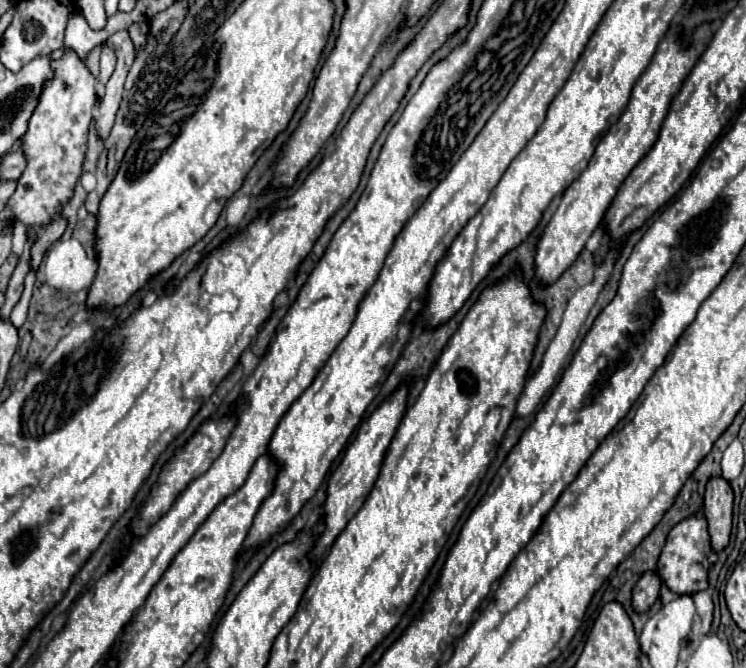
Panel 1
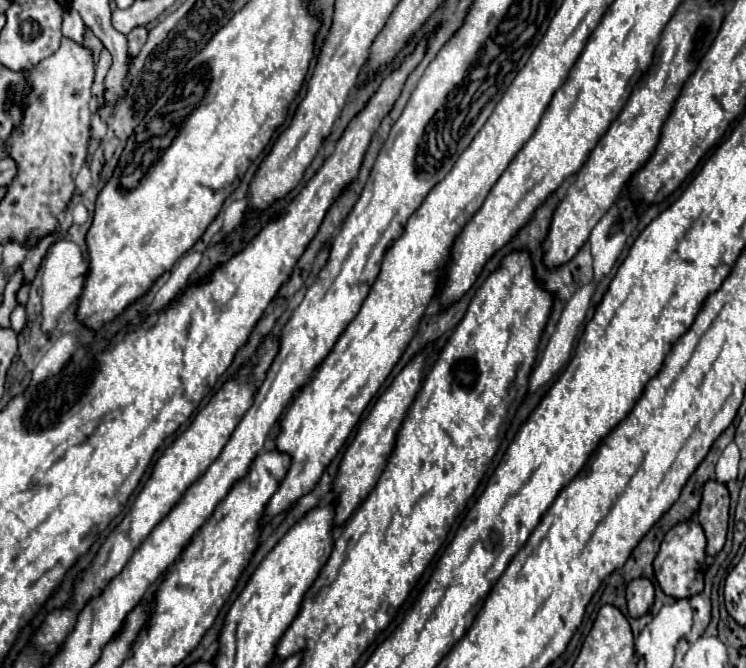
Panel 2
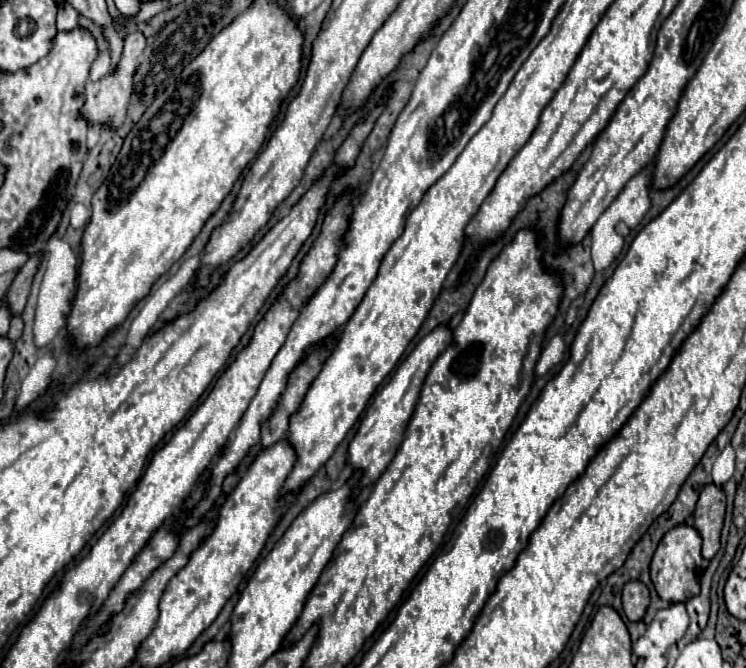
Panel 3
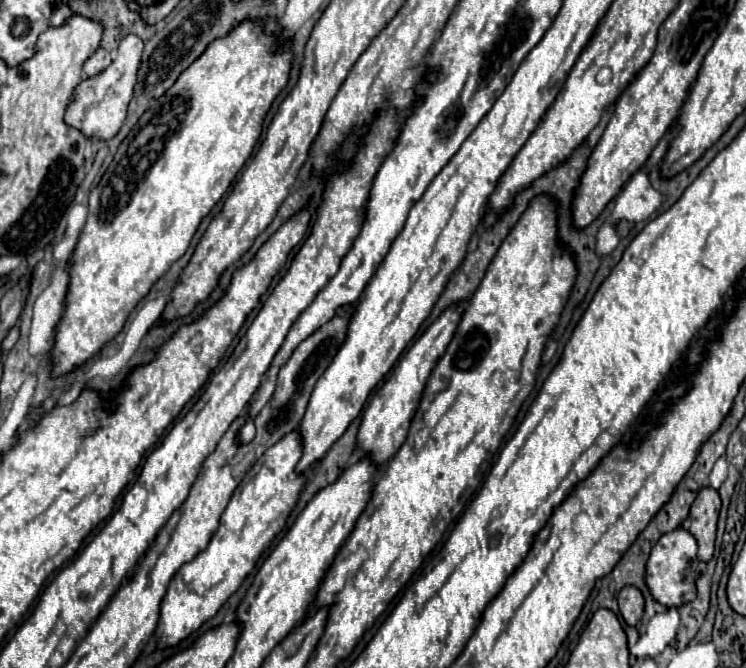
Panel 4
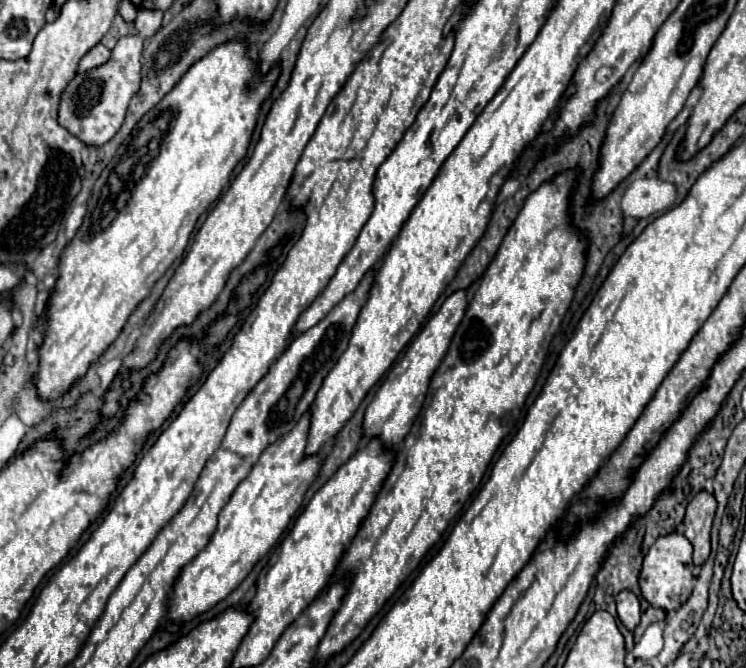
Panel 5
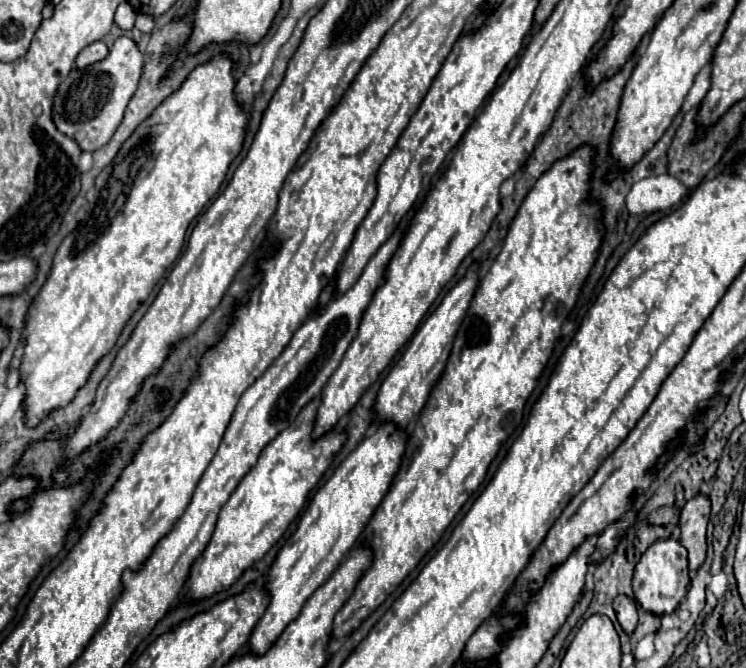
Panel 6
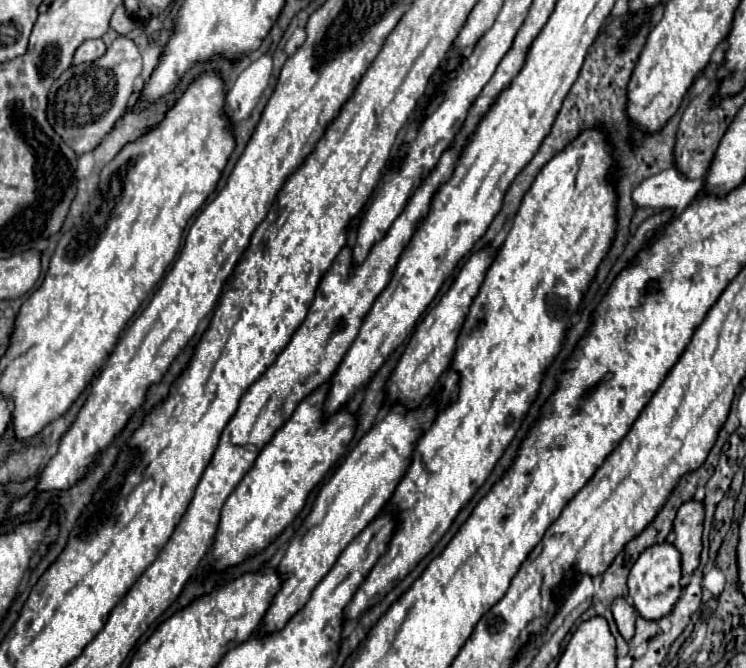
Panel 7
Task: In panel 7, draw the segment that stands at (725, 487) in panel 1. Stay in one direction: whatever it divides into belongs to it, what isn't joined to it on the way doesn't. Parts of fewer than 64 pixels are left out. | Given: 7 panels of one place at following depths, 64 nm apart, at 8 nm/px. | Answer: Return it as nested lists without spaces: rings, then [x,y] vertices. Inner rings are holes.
[[[698,500],[684,502],[674,520],[674,546],[682,552],[682,572],[690,576],[700,564],[704,530],[704,504]]]

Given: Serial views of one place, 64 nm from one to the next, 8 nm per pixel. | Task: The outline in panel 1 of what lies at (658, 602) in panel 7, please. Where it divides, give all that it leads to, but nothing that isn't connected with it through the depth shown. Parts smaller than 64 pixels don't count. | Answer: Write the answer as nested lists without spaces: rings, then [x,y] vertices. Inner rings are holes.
[[[702,514],[690,516],[682,522],[678,522],[664,544],[664,550],[660,554],[660,566],[658,574],[662,576],[664,584],[676,592],[676,594],[696,594],[700,590],[708,588],[708,570],[710,570],[710,534],[708,534],[708,522]]]

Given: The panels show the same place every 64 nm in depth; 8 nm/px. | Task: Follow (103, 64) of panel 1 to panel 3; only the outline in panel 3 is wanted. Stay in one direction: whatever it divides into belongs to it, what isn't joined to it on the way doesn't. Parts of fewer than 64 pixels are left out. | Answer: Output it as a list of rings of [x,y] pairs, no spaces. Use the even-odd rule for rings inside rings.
[[[106,50],[106,52],[100,52],[98,58],[94,60],[92,70],[90,70],[90,78],[92,78],[92,82],[98,82],[98,80],[104,78],[108,72],[110,72],[110,52]]]

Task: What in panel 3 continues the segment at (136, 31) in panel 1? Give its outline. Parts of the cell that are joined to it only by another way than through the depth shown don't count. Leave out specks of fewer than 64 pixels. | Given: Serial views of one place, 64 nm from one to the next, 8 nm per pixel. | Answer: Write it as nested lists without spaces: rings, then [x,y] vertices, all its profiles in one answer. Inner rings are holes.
[[[130,32],[124,40],[124,52],[122,52],[122,60],[118,68],[98,82],[88,82],[86,102],[82,108],[82,114],[88,122],[104,122],[104,124],[112,124],[114,128],[118,128],[124,122],[126,108],[128,108],[130,94],[132,94],[132,76],[134,76],[134,70],[136,70],[138,58],[142,56],[144,46],[146,46],[146,36],[142,32]]]

